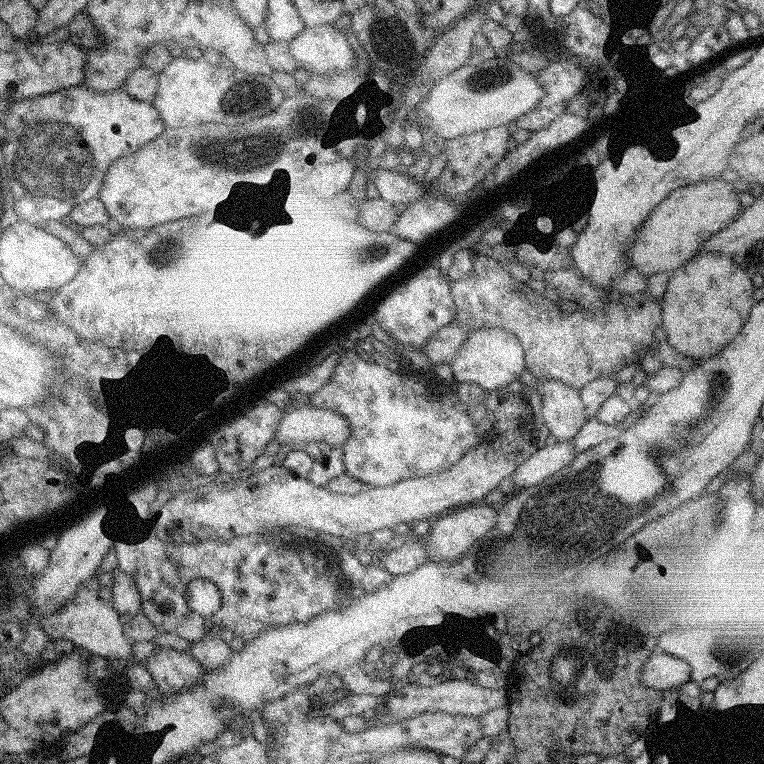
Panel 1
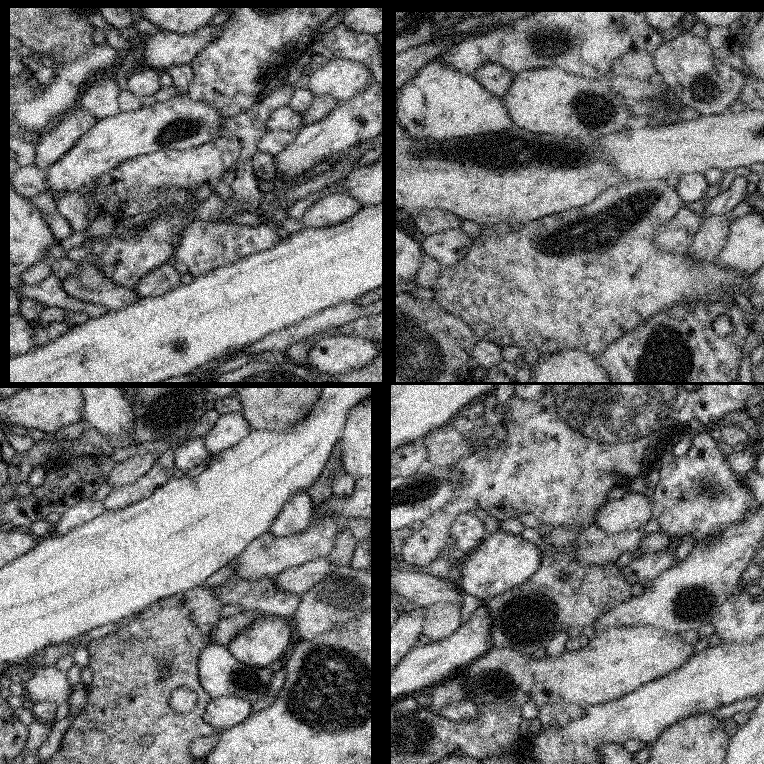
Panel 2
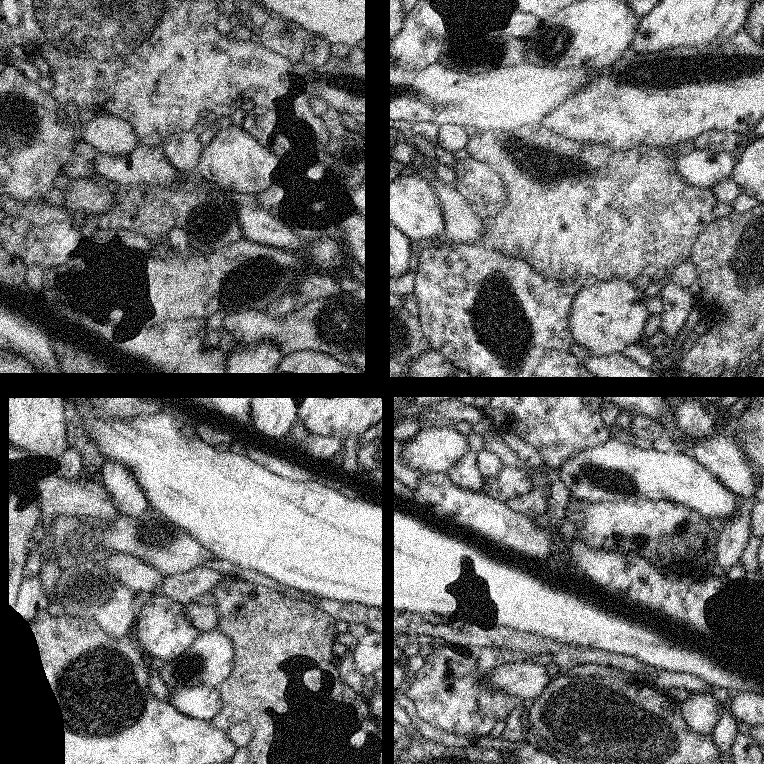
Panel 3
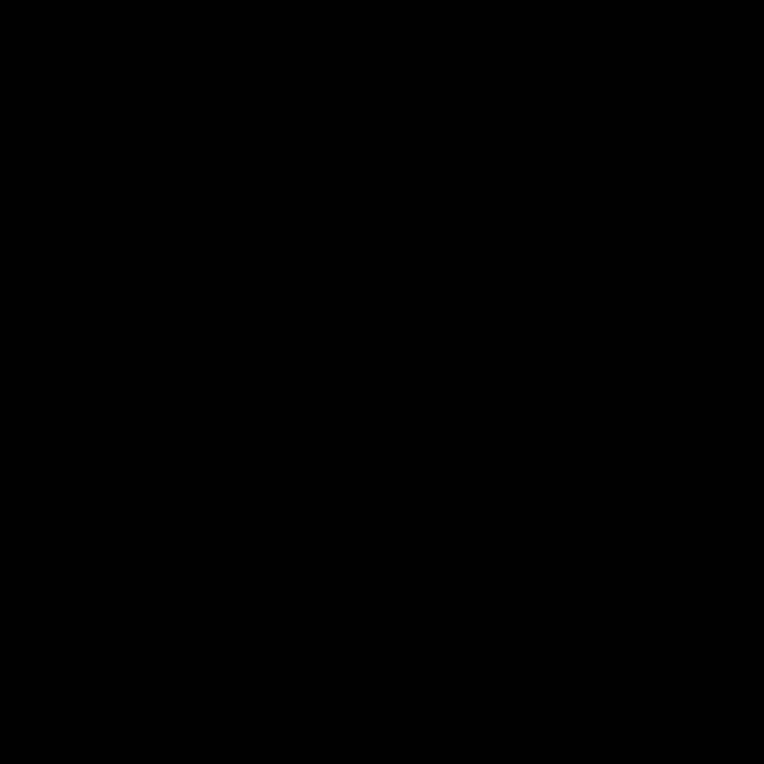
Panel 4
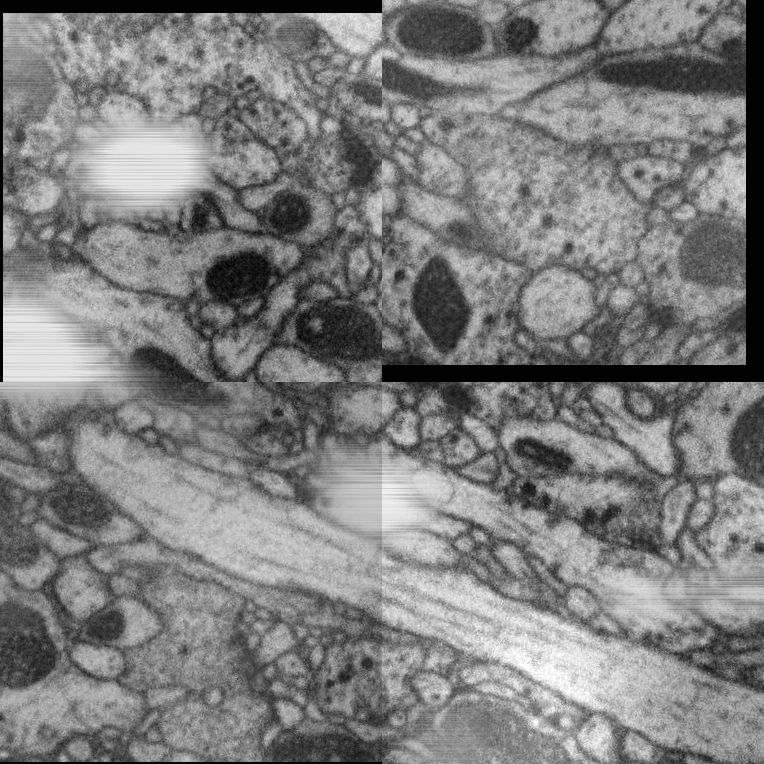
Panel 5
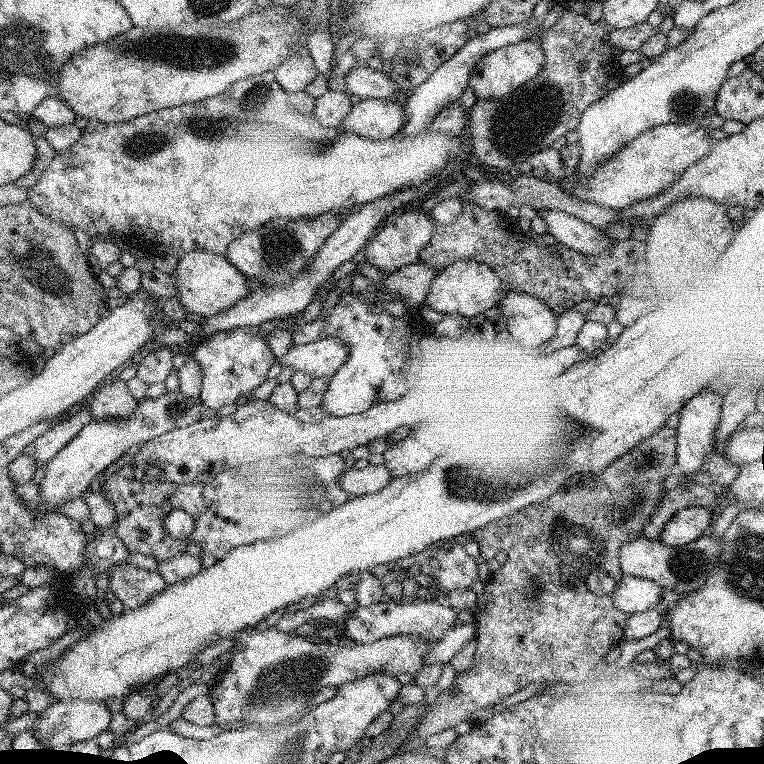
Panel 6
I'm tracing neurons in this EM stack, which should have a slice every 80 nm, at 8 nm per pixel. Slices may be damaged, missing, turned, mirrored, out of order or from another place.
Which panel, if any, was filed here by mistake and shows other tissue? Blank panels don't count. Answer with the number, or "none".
none

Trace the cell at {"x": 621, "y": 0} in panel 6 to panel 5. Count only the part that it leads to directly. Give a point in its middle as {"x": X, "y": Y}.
{"x": 127, "y": 115}

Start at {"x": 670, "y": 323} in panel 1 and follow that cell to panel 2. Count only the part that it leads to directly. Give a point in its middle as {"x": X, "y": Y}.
{"x": 685, "y": 762}

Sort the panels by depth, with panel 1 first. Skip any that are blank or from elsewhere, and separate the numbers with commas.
1, 6, 2, 3, 5

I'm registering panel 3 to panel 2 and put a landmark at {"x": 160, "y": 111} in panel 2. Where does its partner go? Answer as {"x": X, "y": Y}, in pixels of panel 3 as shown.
{"x": 635, "y": 456}

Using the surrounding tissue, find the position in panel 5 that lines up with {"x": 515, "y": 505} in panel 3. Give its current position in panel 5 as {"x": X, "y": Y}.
{"x": 458, "y": 469}

